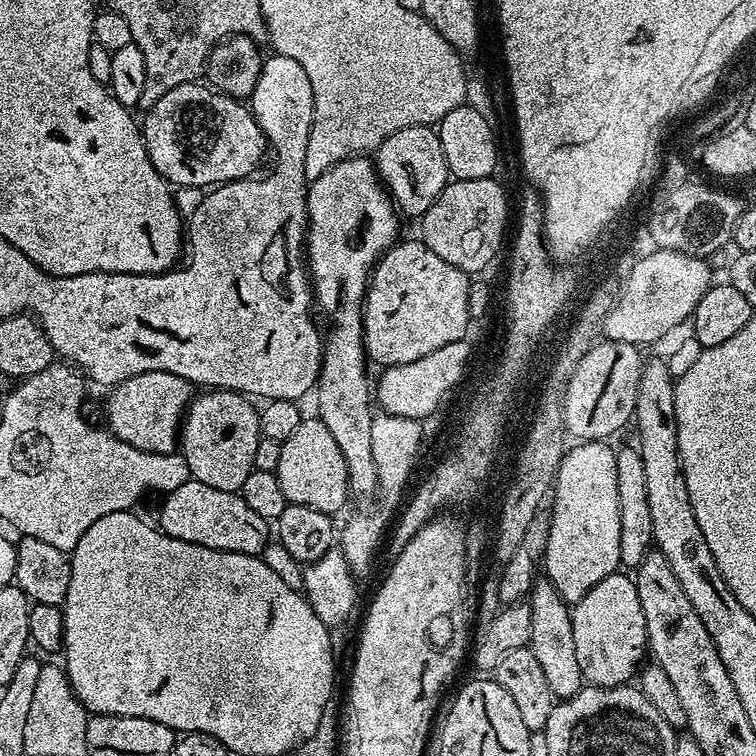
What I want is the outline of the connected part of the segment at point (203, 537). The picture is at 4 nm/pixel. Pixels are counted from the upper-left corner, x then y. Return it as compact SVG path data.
M188 478L161 500L164 501L160 504L158 527L170 538L182 538L182 542L194 542L210 550L247 556L260 556L270 543L270 522L246 506L239 492L214 490L214 486L206 486L206 482Z

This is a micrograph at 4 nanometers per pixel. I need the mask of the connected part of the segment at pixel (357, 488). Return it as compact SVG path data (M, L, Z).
M363 155L338 162L308 185L308 275L315 303L332 323L332 329L324 336L324 357L314 397L320 411L318 419L330 430L338 450L342 450L342 458L346 458L353 497L370 495L377 483L374 450L370 446L374 396L370 384L368 388L368 368L364 365L364 295L372 269L397 243L399 219L398 209L376 173L375 163Z

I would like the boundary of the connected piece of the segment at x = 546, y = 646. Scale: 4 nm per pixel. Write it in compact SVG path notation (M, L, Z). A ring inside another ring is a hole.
M540 578L532 586L530 603L532 605L530 647L534 658L538 658L538 662L542 665L552 695L557 701L569 700L586 684L582 666L578 666L578 650L574 647L574 626L569 601L562 599L558 590L547 578Z

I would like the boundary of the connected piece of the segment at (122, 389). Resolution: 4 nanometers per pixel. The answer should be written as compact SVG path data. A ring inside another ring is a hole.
M147 372L126 378L109 392L112 393L104 404L104 420L108 423L108 432L143 452L166 454L177 451L182 421L194 392L193 385L186 378L178 378L178 374Z

